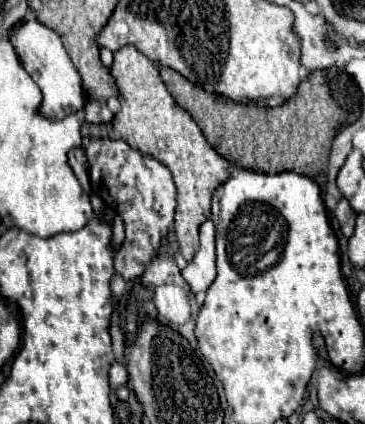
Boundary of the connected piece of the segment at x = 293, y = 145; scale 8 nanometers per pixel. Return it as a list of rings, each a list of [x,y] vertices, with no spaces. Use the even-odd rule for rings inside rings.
[[[162,66],[160,76],[168,86],[174,100],[190,112],[194,122],[202,128],[206,140],[218,150],[220,156],[248,170],[276,174],[284,170],[300,172],[308,178],[316,178],[326,170],[328,152],[334,136],[338,134],[340,106],[334,102],[326,84],[326,70],[310,72],[300,86],[296,96],[288,98],[282,106],[264,108],[256,104],[230,102],[222,96],[210,94],[204,88],[188,82],[182,74]]]

